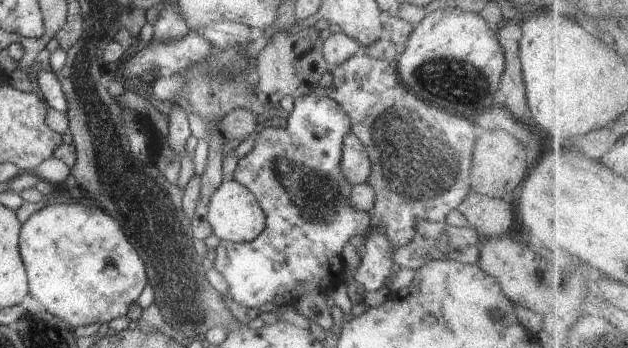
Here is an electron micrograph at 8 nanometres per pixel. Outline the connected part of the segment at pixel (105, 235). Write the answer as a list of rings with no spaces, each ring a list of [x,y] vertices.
[[[64,203],[46,205],[46,207],[40,209],[37,213],[34,213],[28,221],[21,225],[19,234],[19,253],[22,257],[28,279],[29,294],[44,306],[46,312],[58,317],[58,319],[64,321],[72,329],[76,329],[79,326],[86,327],[87,325],[94,323],[109,323],[114,318],[126,316],[131,305],[138,300],[142,291],[144,291],[144,288],[148,284],[145,264],[124,234],[122,225],[98,207],[84,207],[84,205],[81,205],[80,203],[70,203],[70,205]]]

